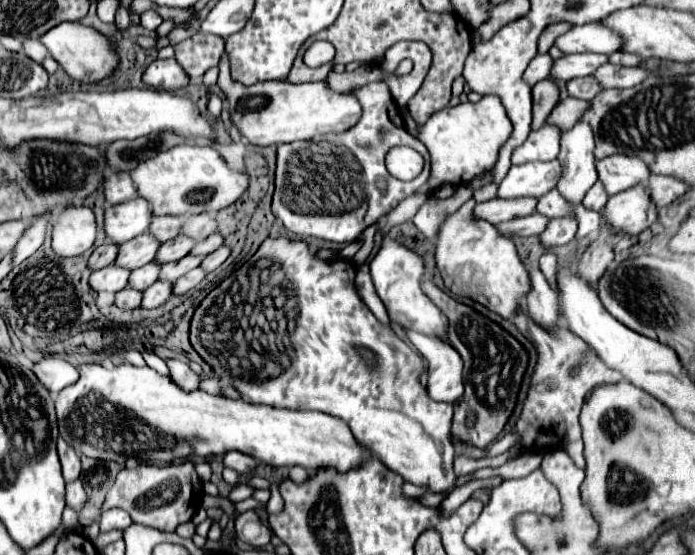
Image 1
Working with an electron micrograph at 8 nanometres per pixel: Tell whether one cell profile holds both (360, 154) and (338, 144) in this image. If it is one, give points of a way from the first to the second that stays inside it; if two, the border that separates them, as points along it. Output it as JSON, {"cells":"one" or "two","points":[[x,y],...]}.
{"cells":"one","points":[[344,140]]}

